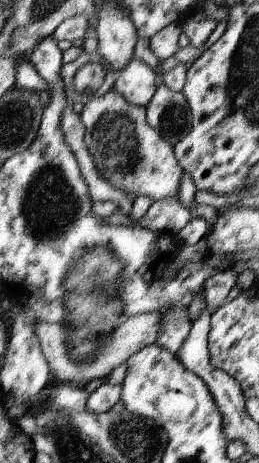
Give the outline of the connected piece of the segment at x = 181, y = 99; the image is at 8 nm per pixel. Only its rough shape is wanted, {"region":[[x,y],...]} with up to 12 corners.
{"region":[[159,86],[146,119],[173,147],[190,133],[183,92]]}

